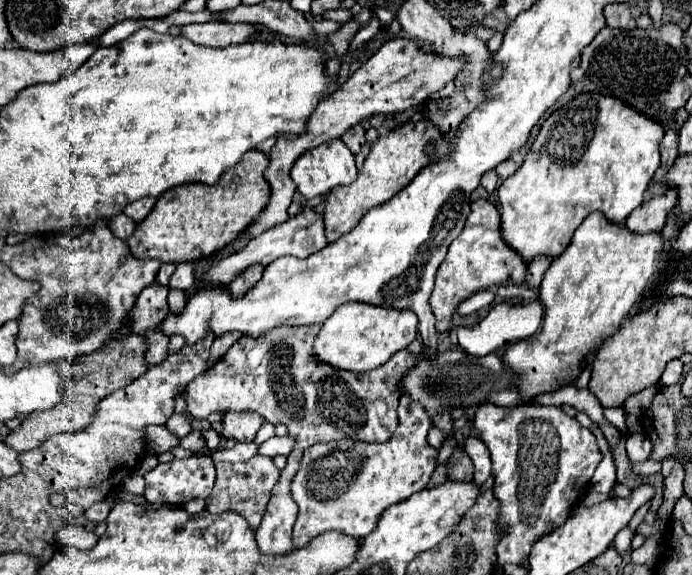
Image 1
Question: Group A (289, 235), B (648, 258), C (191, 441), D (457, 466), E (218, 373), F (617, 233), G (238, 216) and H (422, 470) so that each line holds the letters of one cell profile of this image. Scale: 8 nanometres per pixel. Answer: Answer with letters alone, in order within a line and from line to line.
A
B F
C
D
E
G
H

